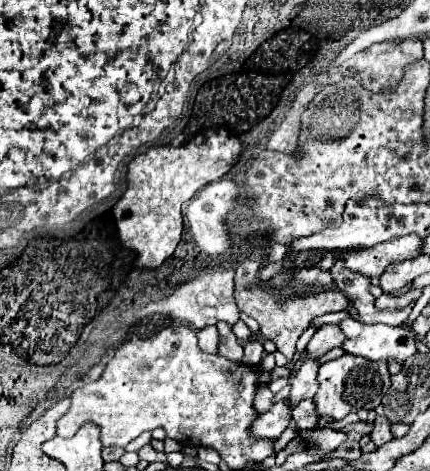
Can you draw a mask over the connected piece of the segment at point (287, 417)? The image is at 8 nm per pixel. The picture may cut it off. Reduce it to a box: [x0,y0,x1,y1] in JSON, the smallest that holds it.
[251,401,291,439]

